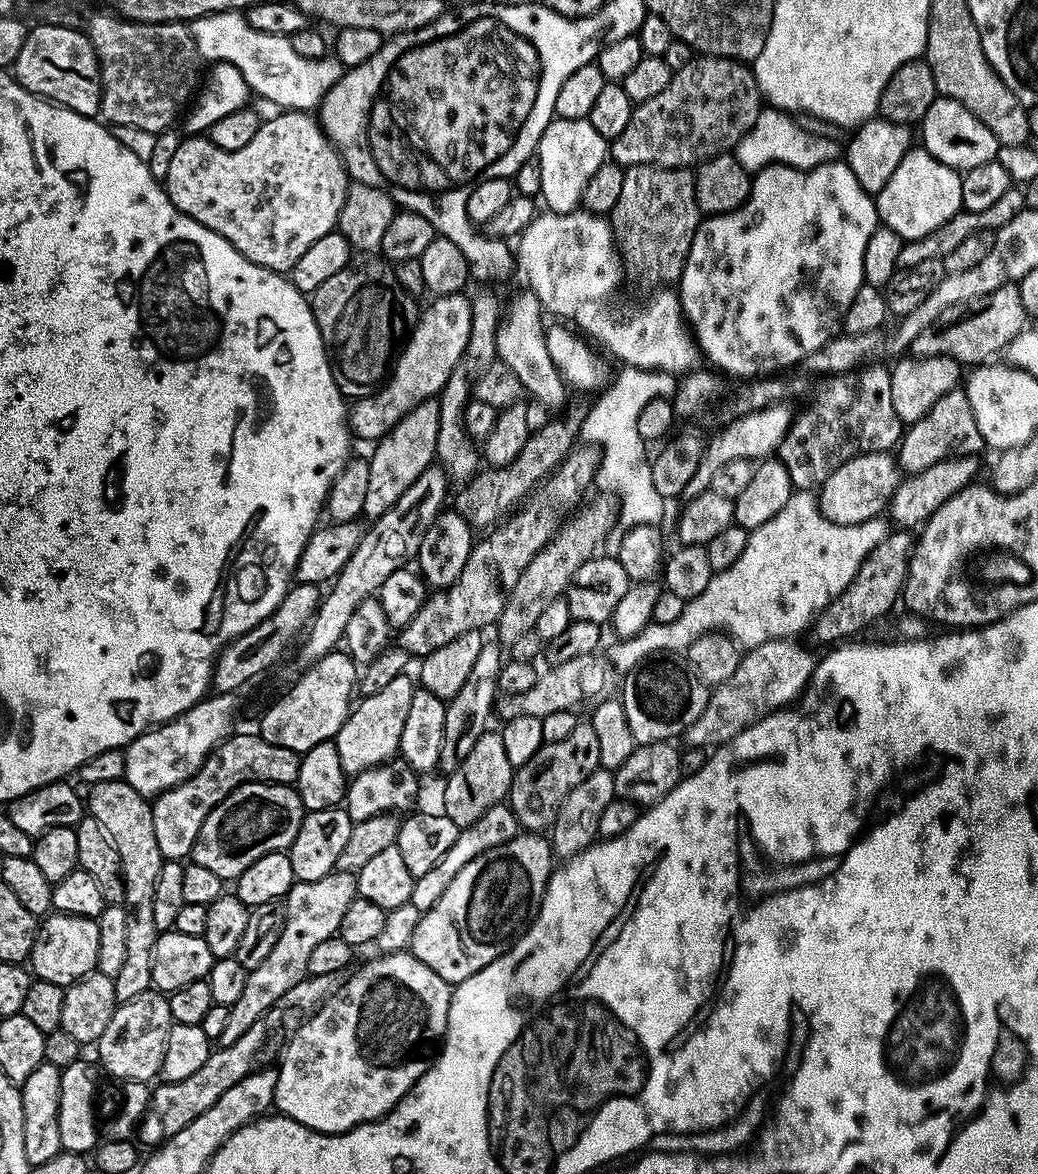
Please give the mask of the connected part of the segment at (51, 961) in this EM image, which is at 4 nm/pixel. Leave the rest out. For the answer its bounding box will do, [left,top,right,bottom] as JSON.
[30,911,98,985]

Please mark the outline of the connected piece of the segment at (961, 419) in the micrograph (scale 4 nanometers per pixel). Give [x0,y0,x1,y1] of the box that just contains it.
[894,386,984,474]

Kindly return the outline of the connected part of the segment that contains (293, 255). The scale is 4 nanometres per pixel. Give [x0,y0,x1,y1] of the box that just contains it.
[162,110,350,274]

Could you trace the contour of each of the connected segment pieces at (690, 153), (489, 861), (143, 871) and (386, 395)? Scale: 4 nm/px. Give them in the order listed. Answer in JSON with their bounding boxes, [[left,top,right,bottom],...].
[[610,55,762,168],[410,834,554,986],[87,779,165,1004],[348,292,471,442]]

